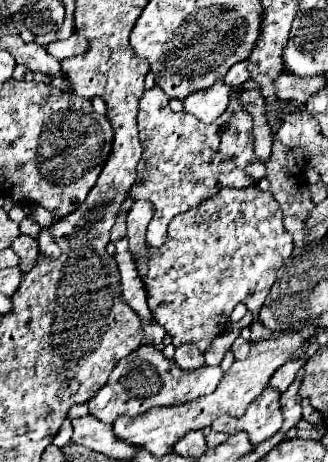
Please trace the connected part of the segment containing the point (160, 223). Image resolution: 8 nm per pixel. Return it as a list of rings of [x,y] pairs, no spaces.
[[[159,86],[147,90],[139,100],[139,138],[143,146],[143,156],[137,166],[137,182],[131,190],[133,198],[145,198],[155,206],[155,215],[148,225],[146,241],[149,246],[159,246],[165,242],[169,222],[177,216],[187,212],[189,208],[197,206],[199,202],[219,194],[223,188],[249,188],[255,182],[245,174],[245,166],[255,160],[253,154],[253,120],[239,104],[237,92],[231,94],[231,102],[227,110],[211,124],[203,124],[199,118],[187,112],[173,112],[169,108],[169,98],[159,90]]]

